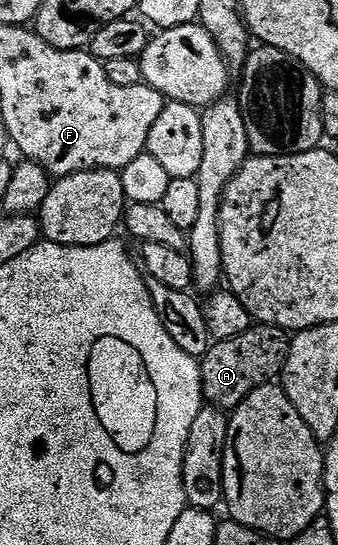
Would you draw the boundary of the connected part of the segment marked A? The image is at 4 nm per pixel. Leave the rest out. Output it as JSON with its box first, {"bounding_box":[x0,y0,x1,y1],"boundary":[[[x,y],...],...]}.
{"bounding_box":[200,325,288,409],"boundary":[[[254,325],[241,335],[215,342],[215,347],[200,359],[205,402],[218,409],[233,409],[240,406],[256,388],[269,384],[273,380],[270,378],[279,374],[288,347],[282,335],[284,331],[281,327]]]}

